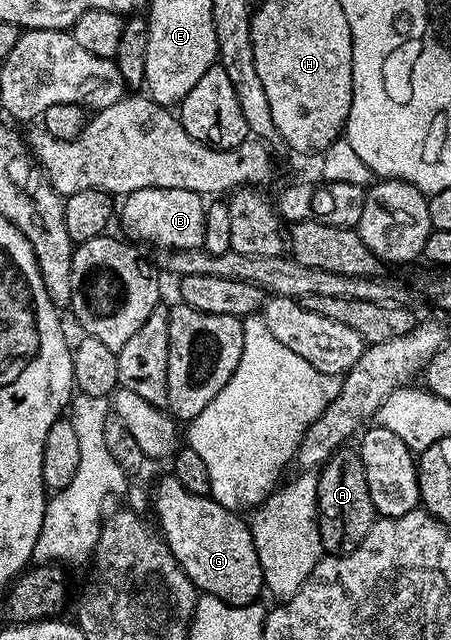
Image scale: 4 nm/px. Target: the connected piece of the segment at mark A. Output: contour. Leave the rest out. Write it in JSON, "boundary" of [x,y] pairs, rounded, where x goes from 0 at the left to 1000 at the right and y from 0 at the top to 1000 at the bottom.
{"boundary":[[[749,698],[710,731],[703,744],[703,819],[721,867],[767,867],[796,855],[827,825],[831,800],[814,770],[814,739],[805,739],[798,703]]]}

